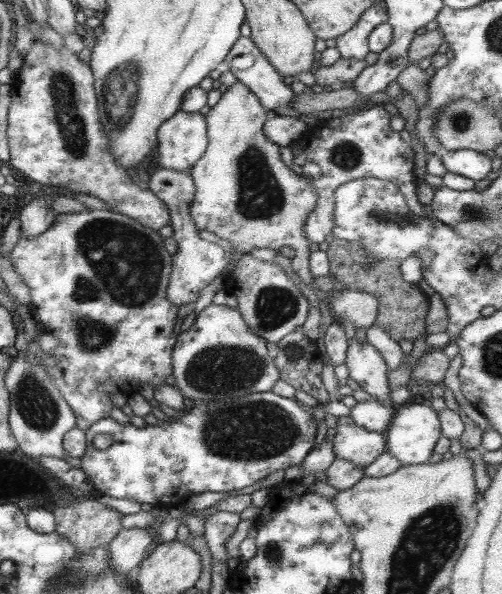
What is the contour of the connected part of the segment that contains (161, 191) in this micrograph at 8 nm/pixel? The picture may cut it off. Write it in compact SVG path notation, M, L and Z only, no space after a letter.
M157 168L152 175L149 176L147 181L148 189L156 198L160 199L168 209L168 214L170 218L170 226L172 227L173 234L171 238L176 242L178 251L176 255L172 256L171 260L171 272L168 275L169 282L166 290L166 299L174 304L176 307L195 302L198 299L200 291L210 285L210 283L218 276L218 273L227 266L230 261L232 254L224 252L222 248L216 244L212 244L209 241L201 240L198 237L197 229L195 224L190 217L190 202L194 198L194 183L192 183L192 177L190 177L190 169L184 171L176 171L170 169L160 169Z

